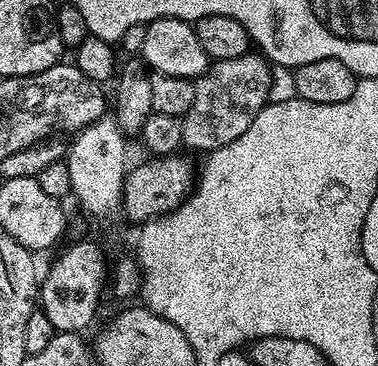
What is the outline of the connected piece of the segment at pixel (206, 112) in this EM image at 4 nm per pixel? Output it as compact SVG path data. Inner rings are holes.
M255 51L237 55L237 59L215 61L195 81L195 90L199 97L193 95L193 107L189 107L191 117L184 115L182 118L182 144L191 149L200 149L200 154L206 155L212 149L225 147L245 135L249 123L257 119L257 115L272 96L270 68L272 66L267 58Z

